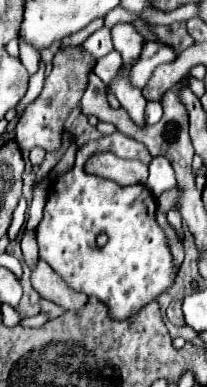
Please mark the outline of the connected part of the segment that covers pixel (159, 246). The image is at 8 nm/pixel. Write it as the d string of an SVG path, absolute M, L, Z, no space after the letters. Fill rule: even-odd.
M115 132L111 136L103 136L95 142L89 142L77 150L77 160L71 172L67 172L63 178L55 180L49 186L47 192L47 204L43 212L43 220L37 226L37 244L39 244L39 258L45 260L65 282L69 288L83 292L87 296L95 296L107 304L109 316L115 320L127 320L127 316L137 314L141 308L145 308L149 302L157 300L163 292L167 292L179 272L179 266L173 262L173 254L167 242L165 232L159 228L155 220L155 196L147 186L121 186L113 180L99 178L95 174L85 172L85 162L97 154L97 152L113 152L119 158L127 160L139 160L143 164L151 162L151 152L145 144ZM97 234L107 234L107 244L103 248L95 246Z

